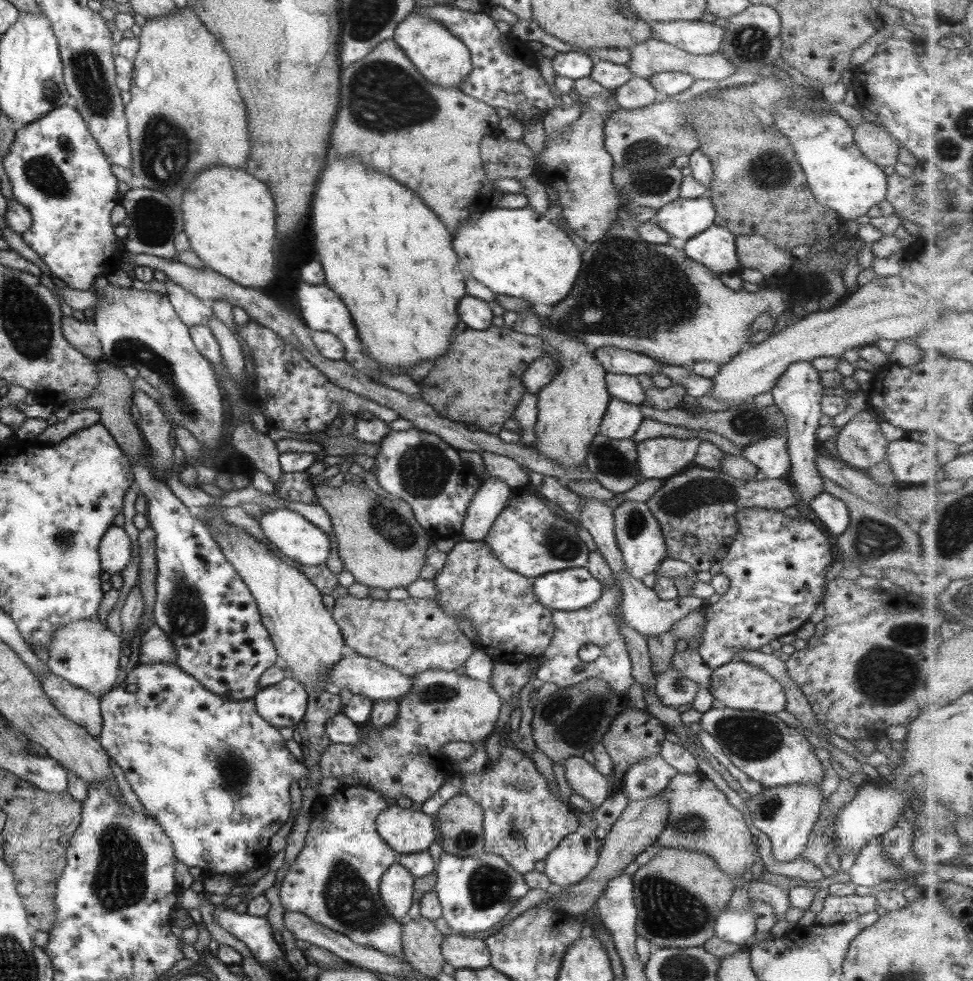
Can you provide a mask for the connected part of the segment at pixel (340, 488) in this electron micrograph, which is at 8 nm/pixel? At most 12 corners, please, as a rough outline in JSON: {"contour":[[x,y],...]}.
{"contour":[[315,485],[342,568],[389,590],[419,578],[430,538],[401,499]]}

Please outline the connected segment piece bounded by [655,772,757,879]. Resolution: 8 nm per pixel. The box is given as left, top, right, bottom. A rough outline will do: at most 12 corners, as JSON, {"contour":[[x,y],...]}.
{"contour":[[703,774],[662,790],[660,848],[707,854],[733,879],[757,866],[743,816]]}

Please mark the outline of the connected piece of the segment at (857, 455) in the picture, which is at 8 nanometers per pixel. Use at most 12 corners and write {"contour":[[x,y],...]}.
{"contour":[[864,410],[839,430],[834,450],[863,471],[884,461],[887,444]]}

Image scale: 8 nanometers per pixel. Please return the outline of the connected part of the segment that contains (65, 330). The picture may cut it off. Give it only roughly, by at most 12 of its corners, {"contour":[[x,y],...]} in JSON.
{"contour":[[62,315],[61,333],[89,360],[103,359],[91,324]]}

